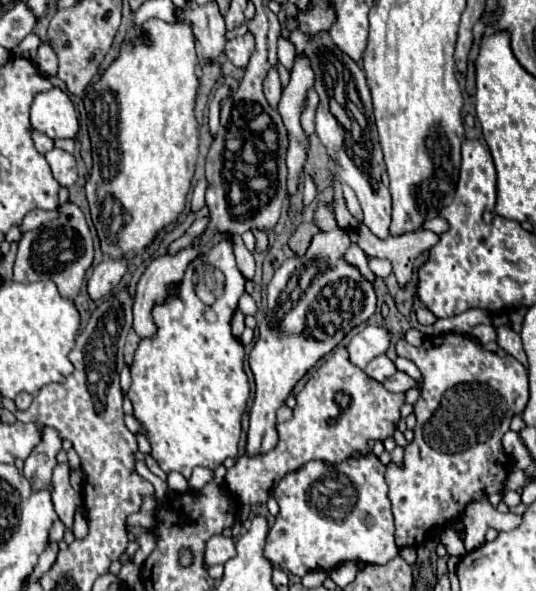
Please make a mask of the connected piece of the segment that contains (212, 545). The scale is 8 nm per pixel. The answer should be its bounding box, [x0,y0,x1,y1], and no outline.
[204,536,236,566]

